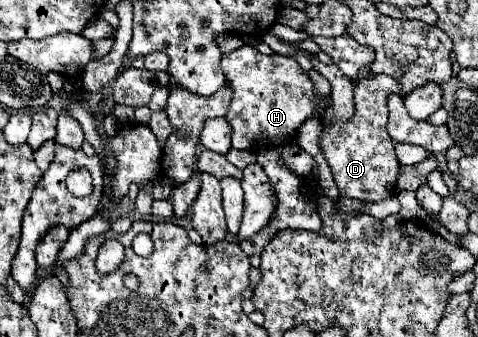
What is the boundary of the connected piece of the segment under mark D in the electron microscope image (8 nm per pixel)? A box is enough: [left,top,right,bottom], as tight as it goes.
[322,74,400,202]

